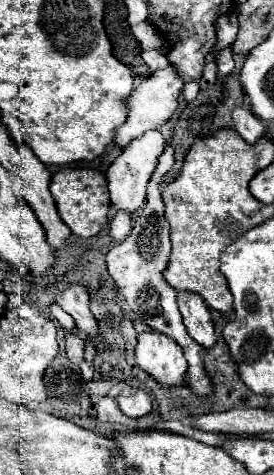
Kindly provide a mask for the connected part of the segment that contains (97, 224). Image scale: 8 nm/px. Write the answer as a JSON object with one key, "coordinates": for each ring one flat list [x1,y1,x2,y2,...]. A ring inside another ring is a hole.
{"coordinates":[[63,168,51,176,49,190,55,198,61,220,71,228,75,236,91,238,105,228,109,212,109,190,103,172,95,168]]}

